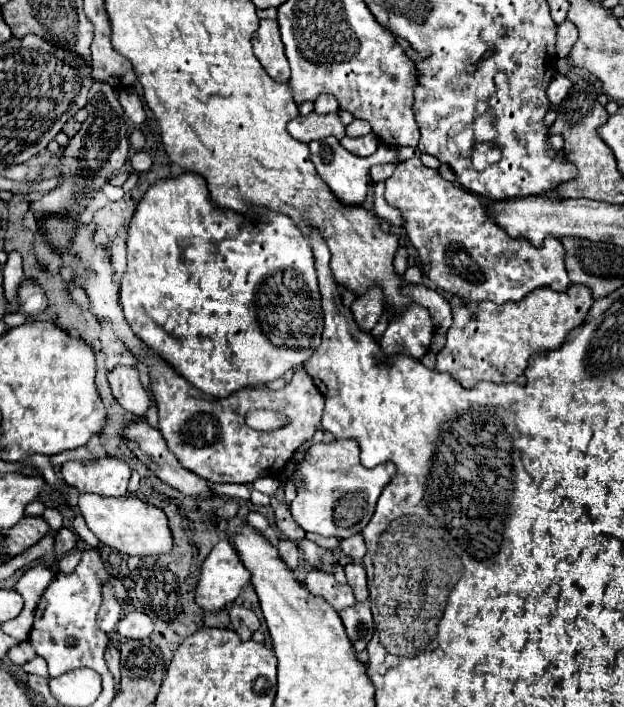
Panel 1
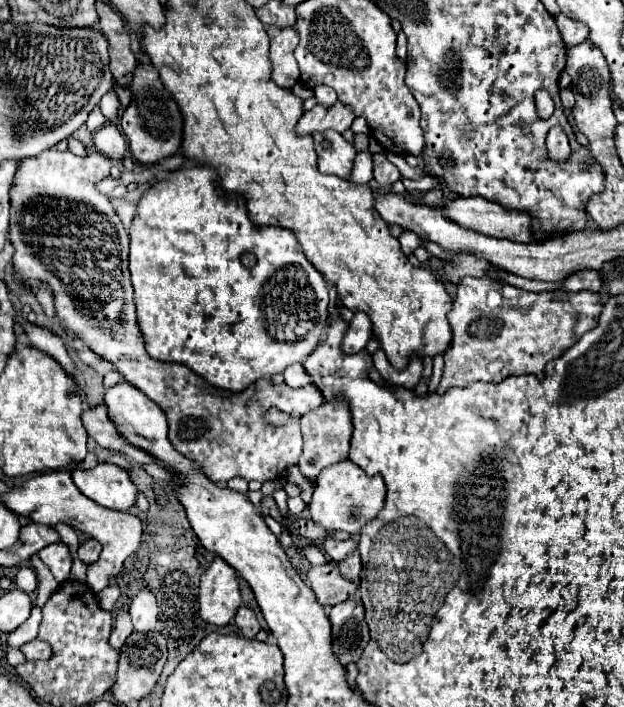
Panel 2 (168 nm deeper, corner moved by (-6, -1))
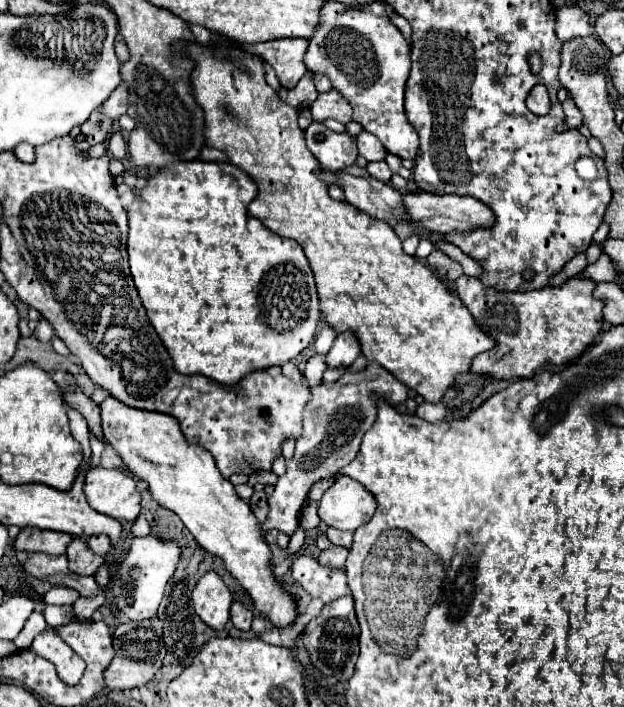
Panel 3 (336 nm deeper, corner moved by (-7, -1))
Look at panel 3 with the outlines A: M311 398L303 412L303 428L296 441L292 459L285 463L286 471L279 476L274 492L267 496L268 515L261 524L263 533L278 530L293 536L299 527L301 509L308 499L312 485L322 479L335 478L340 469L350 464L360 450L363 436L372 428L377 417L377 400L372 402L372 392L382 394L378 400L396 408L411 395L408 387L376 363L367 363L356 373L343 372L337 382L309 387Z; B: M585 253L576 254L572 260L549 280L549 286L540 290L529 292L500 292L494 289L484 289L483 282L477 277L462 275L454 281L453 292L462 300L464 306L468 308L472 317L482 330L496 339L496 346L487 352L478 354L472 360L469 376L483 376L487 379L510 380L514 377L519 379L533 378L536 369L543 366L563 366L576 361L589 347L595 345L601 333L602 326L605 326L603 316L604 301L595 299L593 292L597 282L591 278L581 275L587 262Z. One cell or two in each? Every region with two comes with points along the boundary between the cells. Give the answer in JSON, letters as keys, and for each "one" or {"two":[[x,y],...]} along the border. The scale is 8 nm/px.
{"A":"one","B":{"two":[[579,274],[574,275],[561,284],[549,285]]}}

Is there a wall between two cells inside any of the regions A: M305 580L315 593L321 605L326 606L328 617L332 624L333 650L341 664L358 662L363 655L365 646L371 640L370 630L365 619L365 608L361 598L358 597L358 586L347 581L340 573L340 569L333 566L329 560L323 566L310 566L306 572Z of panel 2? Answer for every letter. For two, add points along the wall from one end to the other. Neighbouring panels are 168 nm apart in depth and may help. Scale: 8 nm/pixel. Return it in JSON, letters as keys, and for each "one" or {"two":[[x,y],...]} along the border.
{"A":{"two":[[358,597],[335,603],[327,608]]}}

